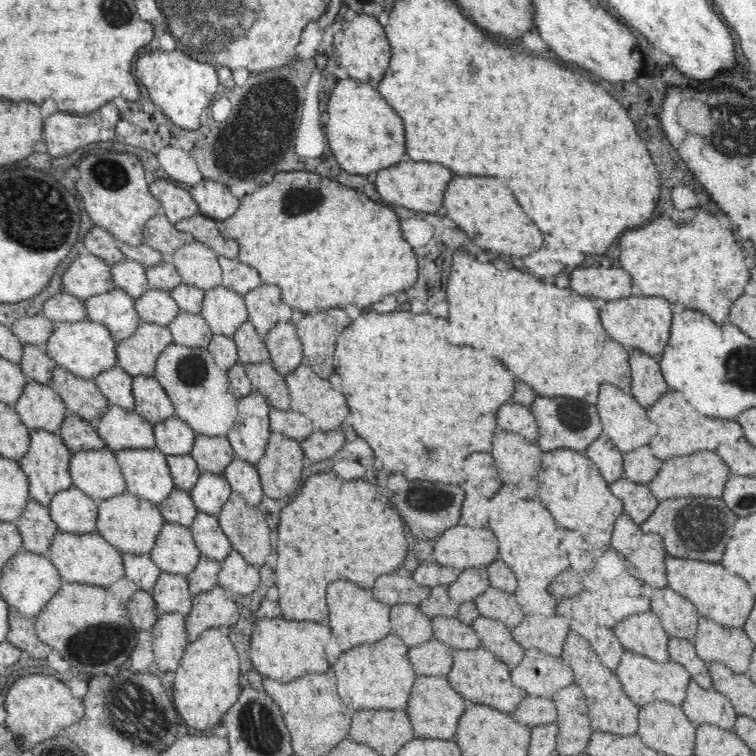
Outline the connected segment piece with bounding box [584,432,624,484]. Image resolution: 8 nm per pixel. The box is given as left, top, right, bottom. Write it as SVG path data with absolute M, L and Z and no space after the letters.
M604 432L584 451L592 462L598 467L603 478L608 484L623 479L624 463L622 463L622 452L608 438Z

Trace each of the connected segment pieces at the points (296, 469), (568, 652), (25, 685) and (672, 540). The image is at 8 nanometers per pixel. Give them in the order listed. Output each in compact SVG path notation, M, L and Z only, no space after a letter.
M271 431L263 458L254 464L263 496L272 499L294 496L302 486L304 457L299 441Z
M576 632L570 633L563 644L560 658L574 671L575 683L585 695L589 722L593 730L617 735L638 734L639 707L624 693L616 672L600 662L598 655L584 637Z
M43 673L30 674L16 679L6 696L6 724L12 732L32 734L38 732L40 738L52 739L62 735L66 728L77 724L84 716L84 704L80 698L72 696L71 689L52 676Z
M674 497L660 500L650 518L646 518L643 528L647 532L660 534L669 556L718 563L726 543L722 538L728 538L737 517L719 498Z

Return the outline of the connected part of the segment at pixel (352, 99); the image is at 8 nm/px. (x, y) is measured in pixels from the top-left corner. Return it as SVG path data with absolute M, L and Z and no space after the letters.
M352 77L337 80L327 106L324 135L342 170L350 174L369 175L406 159L402 118L390 108L376 87Z

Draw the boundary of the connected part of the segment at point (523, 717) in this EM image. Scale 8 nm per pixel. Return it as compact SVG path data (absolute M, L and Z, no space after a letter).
M528 695L517 706L517 710L512 714L515 720L530 728L539 725L557 723L558 706L553 698L536 697Z

